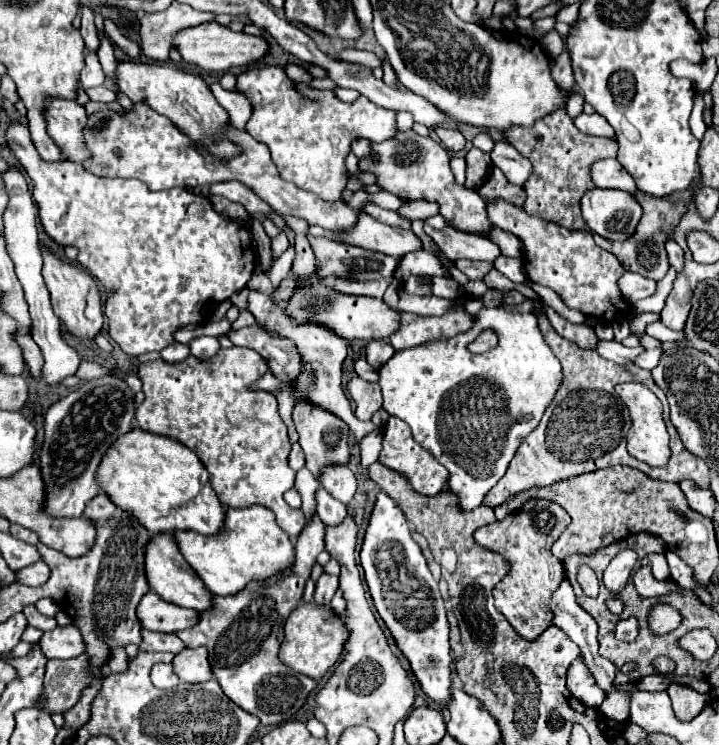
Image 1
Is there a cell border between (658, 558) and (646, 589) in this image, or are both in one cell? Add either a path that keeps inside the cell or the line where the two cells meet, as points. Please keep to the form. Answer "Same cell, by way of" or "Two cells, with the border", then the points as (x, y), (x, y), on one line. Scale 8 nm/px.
Two cells, with the border (640, 565), (650, 566), (654, 578), (659, 579), (660, 581), (671, 578)

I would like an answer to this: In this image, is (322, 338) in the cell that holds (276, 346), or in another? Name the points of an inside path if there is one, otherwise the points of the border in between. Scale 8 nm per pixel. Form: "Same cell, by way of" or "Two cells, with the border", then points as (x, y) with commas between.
Two cells, with the border (257, 322), (267, 327), (277, 336), (291, 339), (295, 343), (297, 350), (301, 353), (304, 364), (303, 373), (297, 378), (294, 386)

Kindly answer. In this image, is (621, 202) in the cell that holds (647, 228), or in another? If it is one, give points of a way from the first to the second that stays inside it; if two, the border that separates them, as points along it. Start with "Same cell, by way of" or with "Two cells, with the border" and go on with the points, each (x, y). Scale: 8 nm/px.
Two cells, with the border (591, 232), (596, 232), (598, 235), (612, 241), (629, 239), (635, 233), (642, 214), (640, 202), (636, 197)

